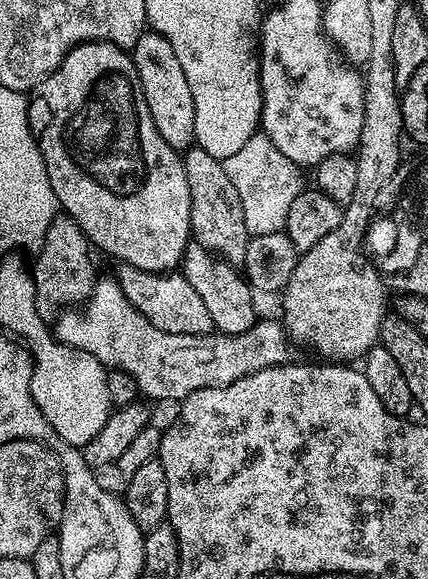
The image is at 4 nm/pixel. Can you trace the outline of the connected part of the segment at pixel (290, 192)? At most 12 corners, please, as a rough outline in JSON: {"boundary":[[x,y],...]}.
{"boundary":[[262,133],[223,160],[248,236],[286,228],[302,168]]}

